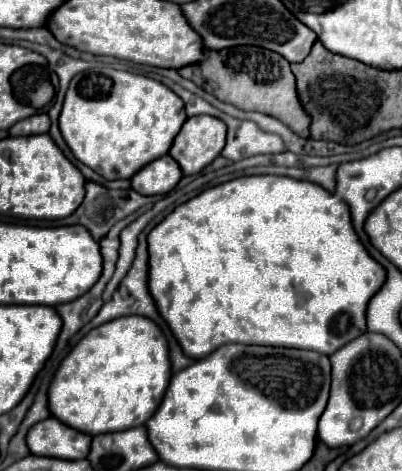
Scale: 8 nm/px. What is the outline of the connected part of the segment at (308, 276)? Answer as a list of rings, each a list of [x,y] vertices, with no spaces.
[[[241,176],[229,180],[225,184],[203,190],[199,196],[179,204],[171,214],[163,218],[147,236],[149,244],[149,294],[155,300],[155,306],[161,318],[169,324],[173,336],[177,338],[181,350],[189,358],[201,358],[227,342],[241,344],[271,344],[285,348],[309,348],[321,354],[331,356],[347,342],[355,340],[365,330],[365,310],[369,298],[381,288],[385,282],[385,270],[377,264],[369,252],[359,242],[349,216],[349,206],[343,200],[335,198],[331,192],[321,188],[319,184],[307,180],[295,180],[287,176]]]

